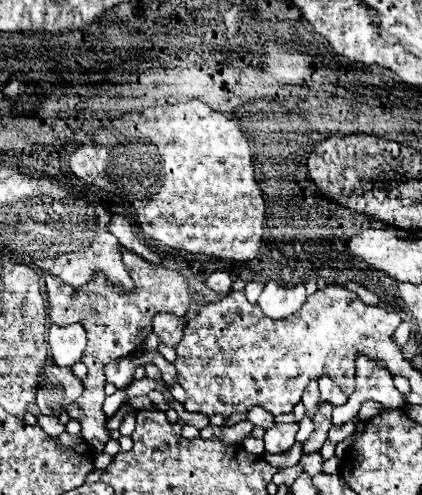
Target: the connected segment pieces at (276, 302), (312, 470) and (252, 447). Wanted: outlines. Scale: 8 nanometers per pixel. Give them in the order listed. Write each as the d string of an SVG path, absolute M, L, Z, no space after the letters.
M267 282L263 284L259 306L269 318L285 320L305 304L305 298L305 284L281 286L277 282Z
M305 454L299 464L303 466L303 470L305 470L309 476L315 476L317 472L321 472L323 458L321 458L321 454Z
M247 436L247 438L243 440L243 448L245 448L247 452L251 452L251 454L261 456L261 454L263 454L263 440L253 438L253 436Z

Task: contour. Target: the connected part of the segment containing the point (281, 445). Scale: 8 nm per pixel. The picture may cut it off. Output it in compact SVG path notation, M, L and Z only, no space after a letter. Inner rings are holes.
M273 424L267 432L265 432L265 452L271 454L279 454L289 450L295 444L295 434L299 430L299 424Z

